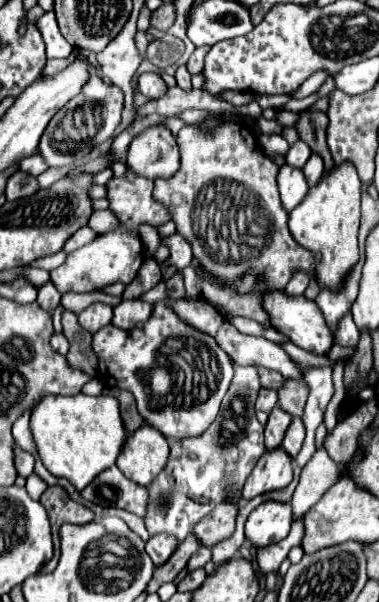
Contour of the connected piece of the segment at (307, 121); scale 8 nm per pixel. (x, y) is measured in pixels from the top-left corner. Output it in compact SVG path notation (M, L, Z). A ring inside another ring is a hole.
M307 110L301 114L299 122L295 124L295 130L299 132L301 140L305 144L309 144L309 148L323 158L325 162L325 172L329 172L335 164L331 160L327 142L325 142L325 128L327 128L327 114L319 112L319 110Z

